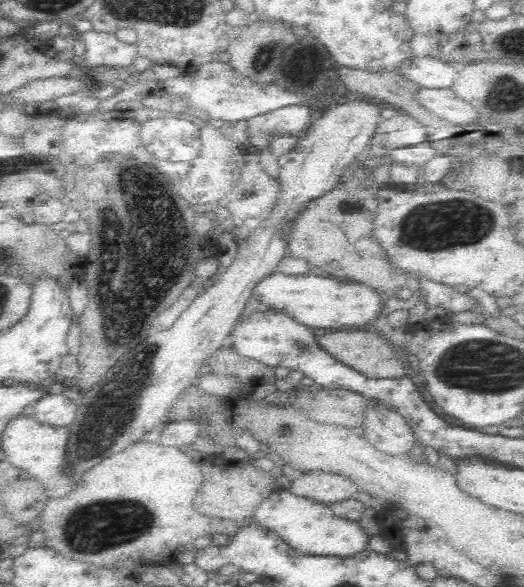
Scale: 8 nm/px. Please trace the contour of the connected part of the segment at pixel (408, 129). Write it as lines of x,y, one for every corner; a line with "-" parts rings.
397,114
393,118
383,118
376,126
372,143
379,144
387,150
423,142
427,136
421,121
407,114

